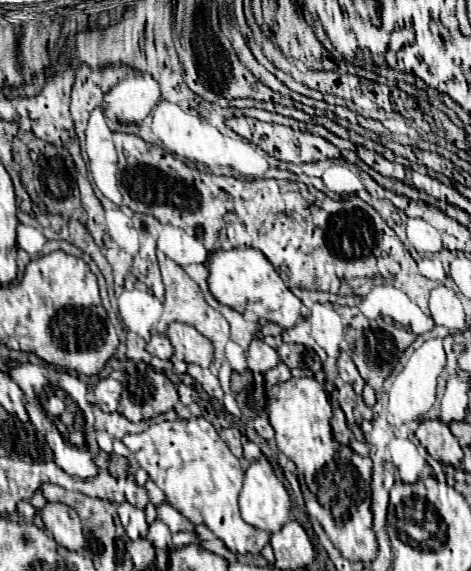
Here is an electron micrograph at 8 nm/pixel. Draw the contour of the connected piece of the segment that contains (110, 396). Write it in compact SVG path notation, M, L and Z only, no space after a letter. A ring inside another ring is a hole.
M101 378L95 386L95 404L105 412L115 412L121 396L121 384L113 378Z

